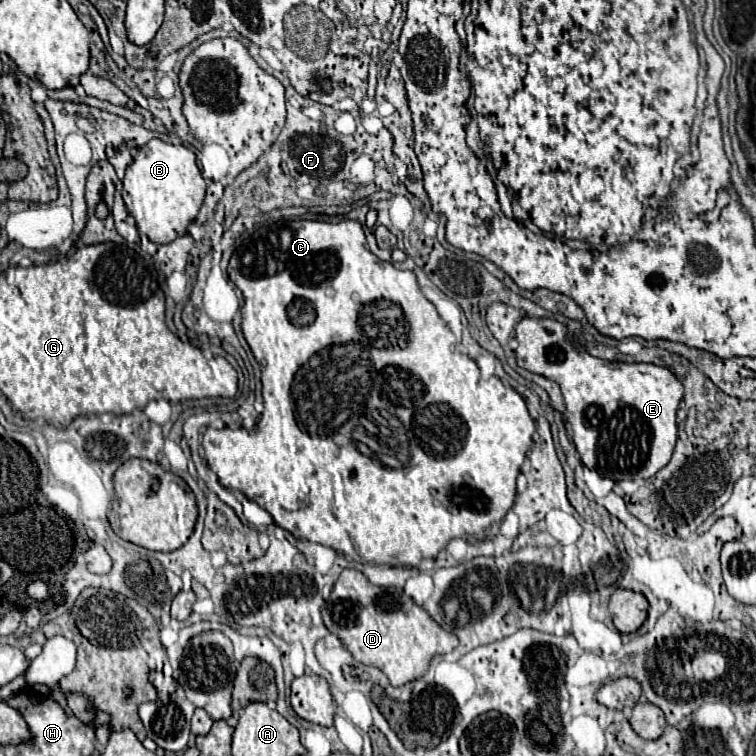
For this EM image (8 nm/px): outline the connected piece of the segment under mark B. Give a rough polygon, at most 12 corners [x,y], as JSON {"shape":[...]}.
{"shape":[[138,149],[122,199],[154,243],[184,235],[206,183],[194,151]]}

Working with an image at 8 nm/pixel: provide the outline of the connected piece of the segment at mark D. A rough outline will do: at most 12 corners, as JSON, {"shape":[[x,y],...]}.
{"shape":[[340,573],[322,615],[394,687],[458,647],[402,589]]}

